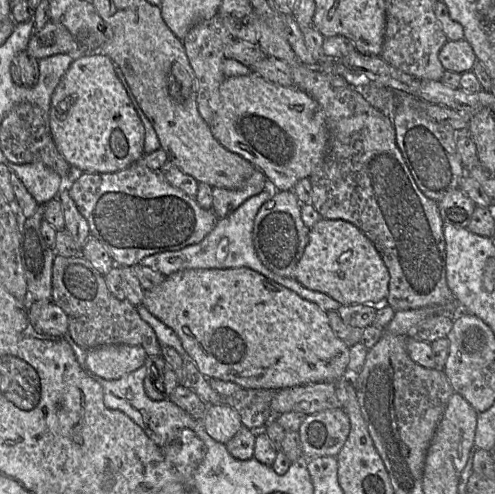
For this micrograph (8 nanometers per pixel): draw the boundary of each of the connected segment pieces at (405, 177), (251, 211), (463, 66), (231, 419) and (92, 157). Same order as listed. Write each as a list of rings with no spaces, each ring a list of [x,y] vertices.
[[[258,16],[258,45],[266,56],[285,61],[291,68],[293,84],[308,93],[321,106],[329,132],[328,149],[323,161],[309,177],[311,204],[324,219],[345,220],[355,225],[375,246],[385,263],[390,279],[386,299],[395,312],[424,307],[437,307],[441,313],[455,318],[458,303],[446,281],[446,243],[444,222],[437,203],[418,188],[396,143],[393,114],[385,114],[367,102],[363,95],[342,76],[323,72],[303,64],[288,41]]]
[[[269,186],[259,194],[244,201],[235,211],[217,220],[212,231],[199,243],[187,246],[181,250],[155,253],[144,257],[139,263],[159,272],[165,277],[188,269],[228,269],[250,268],[268,279],[294,291],[301,298],[317,304],[324,311],[337,311],[341,304],[325,293],[305,288],[294,278],[282,277],[269,270],[259,259],[253,242],[253,227],[255,217],[261,206],[272,199],[275,190]]]
[[[466,39],[448,40],[439,52],[439,60],[446,71],[464,73],[472,71],[478,62],[472,46]]]
[[[208,405],[202,418],[207,433],[217,442],[226,444],[243,426],[239,413],[229,405]]]
[[[107,55],[74,57],[51,96],[48,122],[57,150],[81,172],[118,172],[144,155],[143,123]]]

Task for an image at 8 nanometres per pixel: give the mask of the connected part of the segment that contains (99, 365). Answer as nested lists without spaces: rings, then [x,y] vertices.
[[[105,345],[86,350],[86,365],[105,380],[116,380],[139,369],[148,355],[141,346]]]

